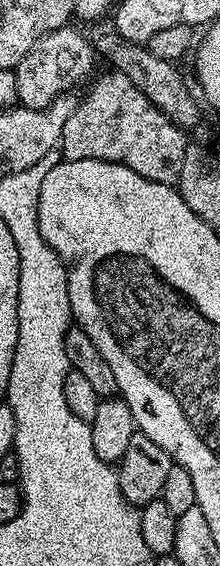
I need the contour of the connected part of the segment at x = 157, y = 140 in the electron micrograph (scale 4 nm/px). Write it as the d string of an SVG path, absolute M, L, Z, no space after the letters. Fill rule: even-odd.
M108 70L105 76L97 75L95 77L96 85L85 94L77 103L74 114L70 114L70 118L66 118L66 126L62 126L62 138L58 145L59 151L62 153L63 159L66 160L101 160L102 162L114 162L126 166L130 170L134 170L134 174L142 174L142 178L146 178L150 182L158 182L159 184L179 185L180 175L182 174L182 158L186 158L186 150L188 149L190 140L186 138L185 129L179 128L174 122L170 122L170 118L166 118L166 114L162 114L162 110L158 110L154 106L154 102L150 102L150 98L146 98L146 94L142 94L142 90L138 90L138 86L134 86L134 82L130 82L130 78L126 78L126 74L115 70Z

